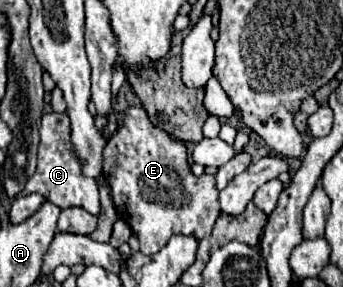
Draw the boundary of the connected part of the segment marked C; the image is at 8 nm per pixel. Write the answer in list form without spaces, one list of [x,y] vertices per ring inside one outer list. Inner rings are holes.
[[[49,112],[43,116],[41,122],[41,142],[39,142],[39,154],[37,154],[37,172],[29,178],[23,194],[41,192],[49,202],[53,202],[59,208],[85,208],[93,216],[101,216],[101,200],[97,182],[93,178],[83,178],[79,170],[79,162],[75,162],[75,156],[71,150],[67,150],[67,114],[55,114]]]

